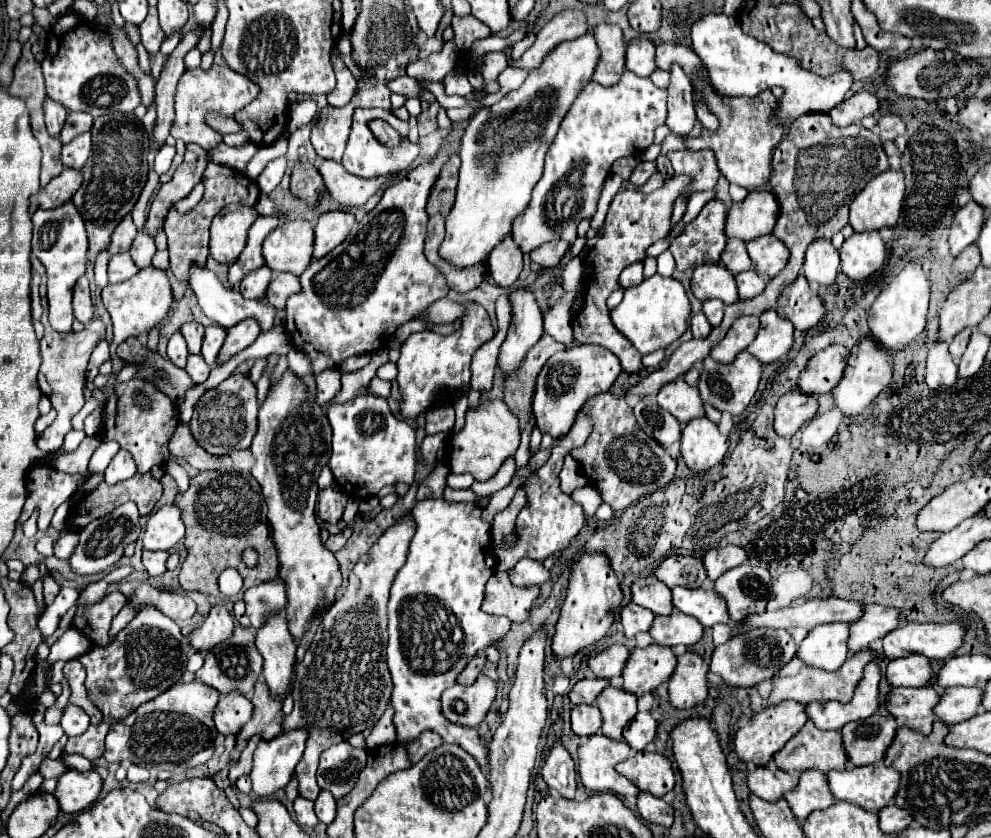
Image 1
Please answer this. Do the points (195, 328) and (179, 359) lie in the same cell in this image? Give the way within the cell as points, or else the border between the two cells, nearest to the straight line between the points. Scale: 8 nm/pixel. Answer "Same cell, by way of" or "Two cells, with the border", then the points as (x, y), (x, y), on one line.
Two cells, with the border (179, 332), (184, 336), (184, 339), (186, 340), (186, 345), (188, 346), (189, 354)

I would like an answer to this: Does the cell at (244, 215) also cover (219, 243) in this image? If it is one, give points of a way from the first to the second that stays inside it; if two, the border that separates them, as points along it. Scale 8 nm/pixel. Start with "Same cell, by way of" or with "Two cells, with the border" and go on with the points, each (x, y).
Same cell, by way of (231, 231)

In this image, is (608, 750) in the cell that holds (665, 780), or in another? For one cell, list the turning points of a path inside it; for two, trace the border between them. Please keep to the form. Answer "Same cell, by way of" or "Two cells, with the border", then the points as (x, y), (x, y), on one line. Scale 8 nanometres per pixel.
Two cells, with the border (634, 753), (625, 761), (618, 763), (615, 770), (634, 783), (641, 792)

